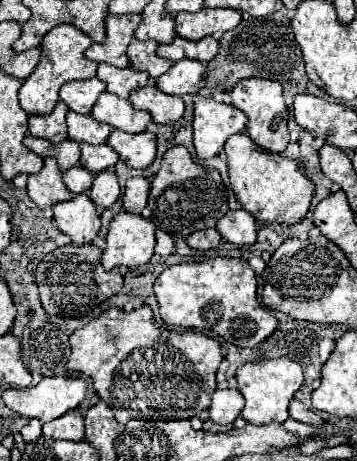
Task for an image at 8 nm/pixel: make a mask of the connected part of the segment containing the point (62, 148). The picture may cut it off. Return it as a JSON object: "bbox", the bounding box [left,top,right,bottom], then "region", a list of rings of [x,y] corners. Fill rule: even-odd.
{"bbox":[24,135,80,173],"region":[[[26,135],[24,145],[42,159],[44,157],[54,157],[56,163],[58,163],[58,169],[62,173],[80,163],[80,145],[76,141],[72,141],[72,139],[66,139],[62,143],[50,143],[50,141]]]}

